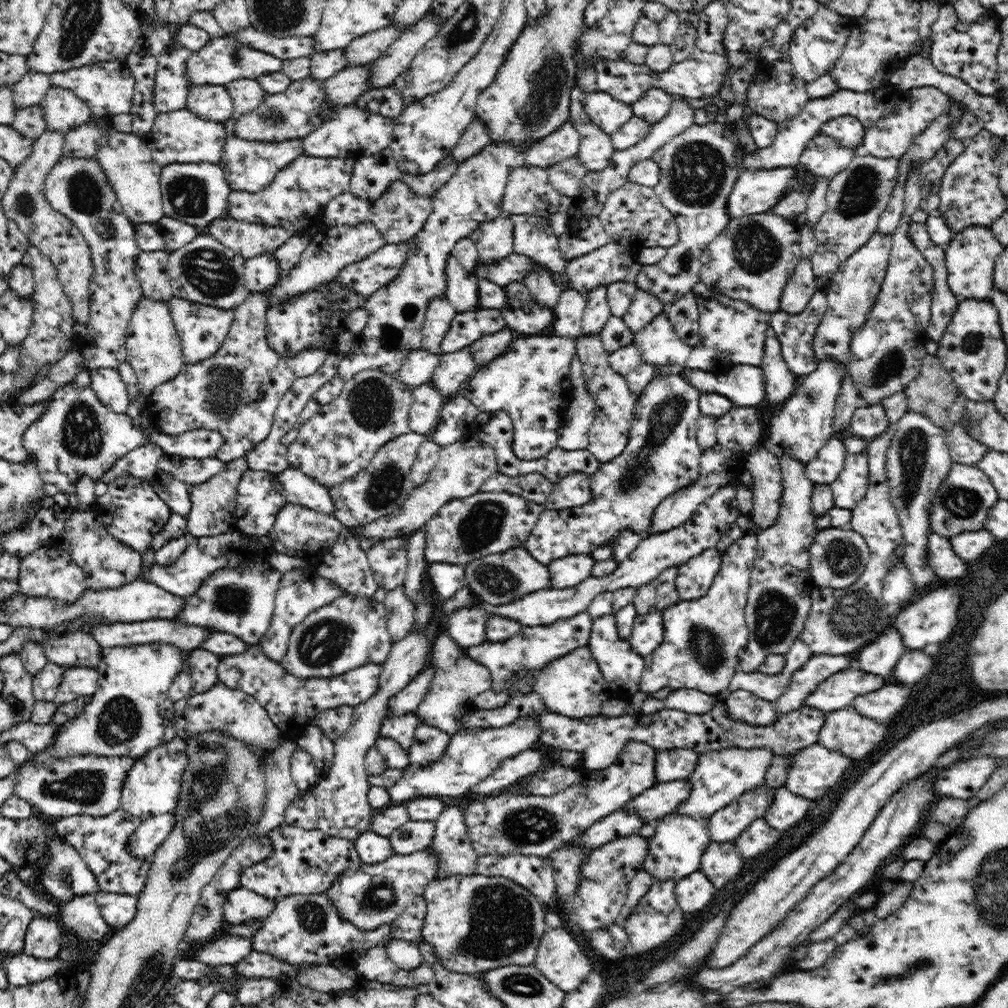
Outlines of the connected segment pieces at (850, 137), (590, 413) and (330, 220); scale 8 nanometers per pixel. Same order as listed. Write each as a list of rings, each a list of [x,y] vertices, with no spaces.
[[[846,115],[824,122],[819,134],[839,140],[846,148],[858,148],[862,147],[865,130],[857,118]]]
[[[577,355],[570,362],[570,383],[572,388],[572,398],[562,413],[562,424],[557,434],[557,447],[562,449],[587,449],[589,440],[590,426],[598,416],[599,405],[596,405],[594,395],[590,393],[586,386],[580,359]]]
[[[344,192],[342,195],[328,201],[321,215],[321,222],[325,227],[338,224],[357,225],[367,220],[371,205],[351,194]]]

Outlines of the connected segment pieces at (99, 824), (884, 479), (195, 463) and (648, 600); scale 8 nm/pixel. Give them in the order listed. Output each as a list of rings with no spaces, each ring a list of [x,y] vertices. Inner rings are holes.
[[[120,807],[108,816],[82,814],[58,817],[53,825],[55,834],[72,845],[83,858],[97,881],[99,891],[138,896],[144,889],[151,862],[132,857],[126,842],[140,822],[141,819]]]
[[[905,391],[884,397],[882,401],[877,402],[876,406],[885,409],[889,424],[880,436],[864,438],[867,442],[865,451],[868,454],[867,492],[865,498],[851,510],[852,519],[848,526],[864,537],[870,551],[870,558],[859,579],[848,588],[834,590],[815,586],[812,590],[807,589],[810,595],[810,612],[799,638],[810,647],[813,654],[853,656],[862,647],[880,637],[885,631],[884,628],[890,624],[886,604],[881,598],[883,580],[892,567],[903,565],[905,544],[896,509],[891,504],[886,462],[888,448],[896,432],[896,424],[909,412],[909,409]]]
[[[164,456],[158,462],[158,470],[173,474],[187,485],[196,485],[216,476],[224,469],[224,463],[218,458],[196,460],[182,456]]]
[[[676,567],[665,568],[654,580],[635,589],[632,605],[636,614],[647,615],[664,610],[680,601],[680,595],[674,586]]]

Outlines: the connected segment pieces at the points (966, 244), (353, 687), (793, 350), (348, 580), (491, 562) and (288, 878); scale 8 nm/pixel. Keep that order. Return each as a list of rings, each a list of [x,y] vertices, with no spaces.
[[[968,226],[954,233],[952,240],[944,247],[946,283],[956,298],[984,300],[989,299],[993,288],[994,264],[1003,244],[996,239],[989,227]]]
[[[248,645],[240,654],[221,655],[217,674],[218,682],[228,688],[254,696],[272,723],[286,732],[292,725],[303,725],[308,719],[315,718],[319,712],[342,705],[355,707],[371,699],[379,691],[382,666],[370,663],[331,679],[302,679],[288,673],[280,662],[268,658],[259,645]]]
[[[817,290],[808,300],[806,308],[803,308],[798,314],[790,314],[782,310],[769,314],[769,325],[776,335],[776,340],[780,341],[780,350],[788,368],[797,376],[803,377],[816,370],[816,357],[812,351],[812,340],[818,322],[822,320],[824,312],[827,309],[826,295]]]
[[[344,526],[337,542],[324,552],[316,573],[333,580],[346,594],[371,598],[379,584],[360,547],[361,538],[361,528]]]
[[[511,548],[498,554],[480,556],[464,566],[464,579],[469,593],[476,594],[488,604],[508,604],[524,594],[548,589],[548,567],[538,563],[524,548]]]
[[[282,824],[268,830],[266,836],[272,841],[272,856],[242,868],[239,882],[242,888],[268,899],[324,893],[344,870],[363,864],[353,841],[324,834],[317,828],[308,830]]]

